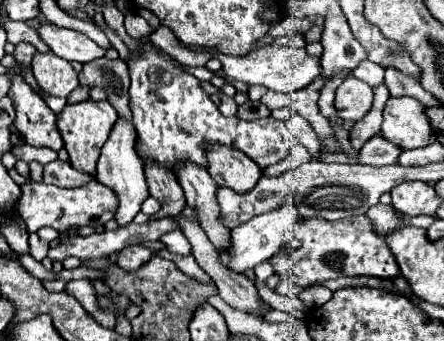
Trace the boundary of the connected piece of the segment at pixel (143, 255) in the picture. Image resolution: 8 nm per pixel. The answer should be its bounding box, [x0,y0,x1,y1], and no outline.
[118,243,152,271]

